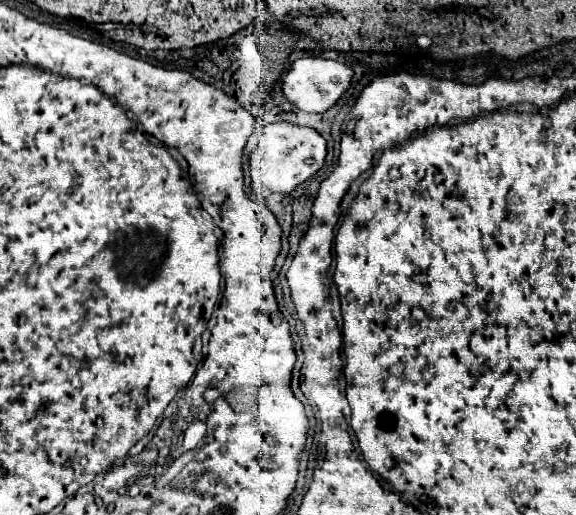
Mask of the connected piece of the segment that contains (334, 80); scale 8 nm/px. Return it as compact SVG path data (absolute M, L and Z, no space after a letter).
M307 56L307 58L293 62L291 70L283 78L283 94L299 110L323 114L343 96L343 92L351 84L351 78L353 78L353 70L349 66L335 62L335 60L323 60L323 58Z

